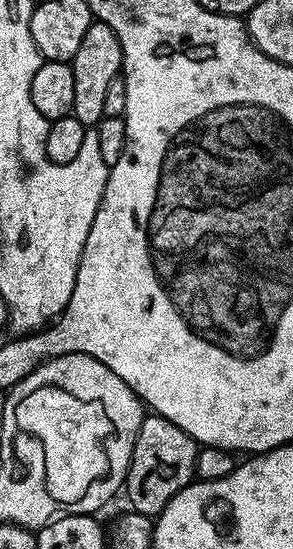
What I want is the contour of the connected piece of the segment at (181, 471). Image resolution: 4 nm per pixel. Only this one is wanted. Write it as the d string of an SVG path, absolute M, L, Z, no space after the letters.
M148 414L137 433L125 480L125 495L127 491L127 499L131 502L128 503L130 510L142 515L159 516L167 502L196 478L195 462L198 456L199 447L193 436L185 433L185 429L181 429L164 415Z

